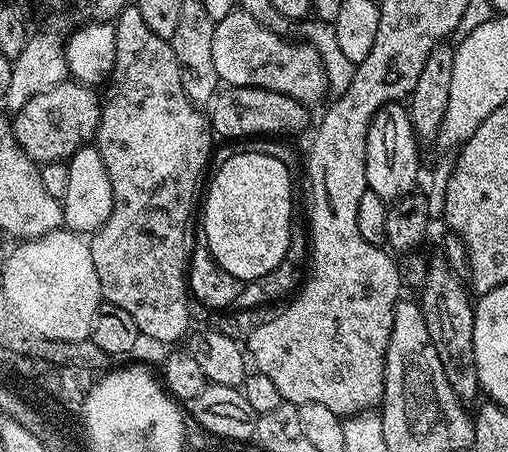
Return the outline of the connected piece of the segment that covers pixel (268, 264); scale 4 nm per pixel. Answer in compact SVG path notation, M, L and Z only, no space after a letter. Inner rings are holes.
M239 153L216 165L215 171L217 173L214 174L210 184L208 181L207 191L203 196L203 212L205 208L203 235L207 238L207 246L215 262L219 262L219 266L223 266L227 274L235 274L235 278L243 282L260 278L274 269L287 253L292 218L292 190L295 187L295 181L289 177L290 165L265 153Z

